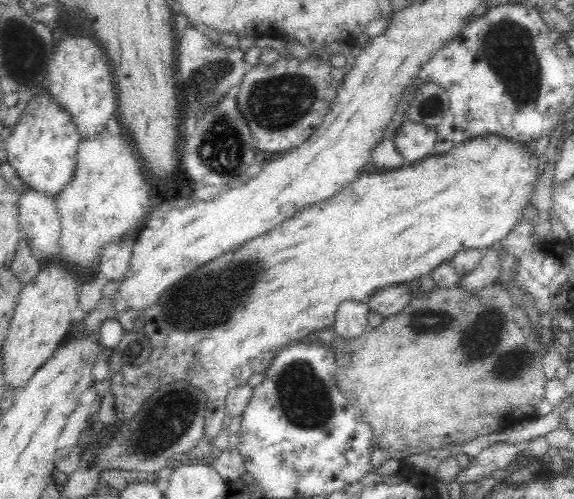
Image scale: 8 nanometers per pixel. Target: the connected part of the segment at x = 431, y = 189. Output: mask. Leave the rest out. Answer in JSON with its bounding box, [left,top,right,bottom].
[111,136,539,471]

